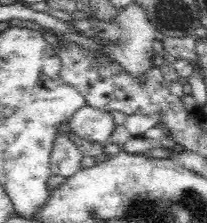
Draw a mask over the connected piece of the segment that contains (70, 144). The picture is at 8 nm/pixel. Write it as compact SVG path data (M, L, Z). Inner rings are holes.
M57 134L50 157L50 172L61 177L71 177L81 170L83 154L67 134Z

